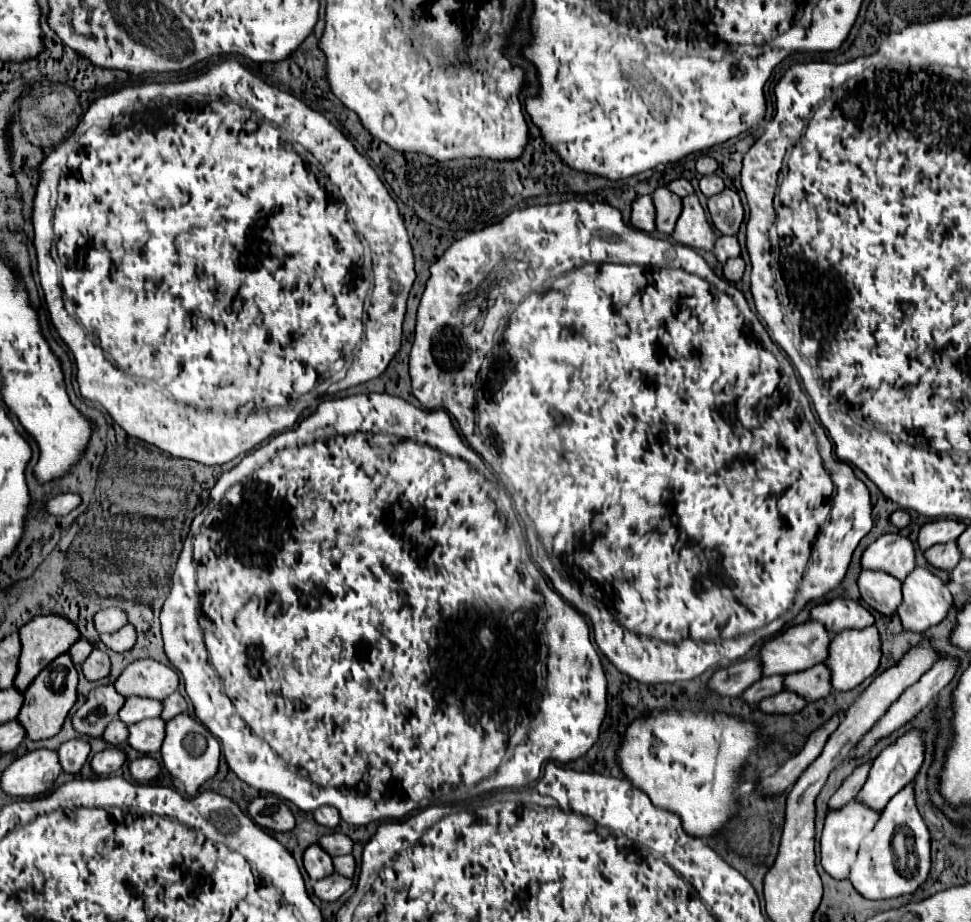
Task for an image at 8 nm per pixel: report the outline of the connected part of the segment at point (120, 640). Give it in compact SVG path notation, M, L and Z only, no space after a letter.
M126 624L122 626L118 632L112 632L112 634L100 634L102 642L114 650L114 652L126 652L130 650L134 644L136 644L136 628L132 624Z

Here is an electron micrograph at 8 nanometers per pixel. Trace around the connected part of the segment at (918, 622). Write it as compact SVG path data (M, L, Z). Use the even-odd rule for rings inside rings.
M920 566L914 568L914 572L910 572L910 576L906 576L906 580L902 582L902 596L904 600L898 606L898 616L902 618L904 628L920 634L926 632L930 626L940 624L952 606L952 594L946 588L946 584L928 568L920 568Z

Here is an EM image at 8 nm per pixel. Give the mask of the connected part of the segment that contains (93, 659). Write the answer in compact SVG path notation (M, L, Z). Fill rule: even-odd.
M94 648L92 654L82 662L82 672L88 680L104 680L110 676L110 658L104 650Z

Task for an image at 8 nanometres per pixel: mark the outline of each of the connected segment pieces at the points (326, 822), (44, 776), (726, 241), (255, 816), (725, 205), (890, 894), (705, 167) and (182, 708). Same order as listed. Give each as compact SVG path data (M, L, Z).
M322 806L318 810L314 810L314 820L322 826L328 826L328 828L336 828L338 822L340 822L340 814L336 808L332 806Z
M32 750L14 760L2 774L2 790L12 796L36 796L48 792L62 772L54 750Z
M720 236L720 238L716 240L714 254L716 254L718 262L722 262L722 264L724 264L728 258L732 258L732 256L740 256L738 238L736 238L736 236Z
M272 794L252 800L248 806L248 814L256 824L276 832L286 832L294 828L294 816L290 808L282 798Z
M728 188L708 198L708 210L714 226L722 234L736 234L744 220L744 206L740 202L740 196Z
M910 782L898 796L890 800L884 808L882 818L864 838L856 862L850 870L850 880L854 888L868 900L896 898L914 892L930 872L930 834L918 814L914 800L914 782Z
M702 156L702 158L698 158L698 162L696 162L696 170L700 172L700 174L714 174L716 170L718 170L718 162L714 160L714 158L710 158L710 156Z
M174 692L172 696L168 696L168 698L164 700L164 712L162 712L162 718L164 718L164 720L170 720L170 718L174 718L174 716L186 712L186 710L188 710L188 704L186 704L184 696L182 696L180 692Z

